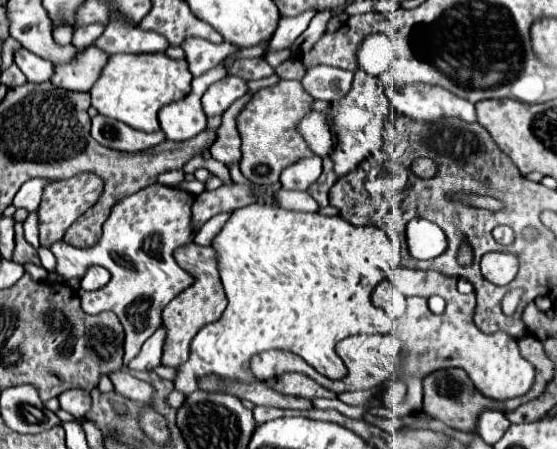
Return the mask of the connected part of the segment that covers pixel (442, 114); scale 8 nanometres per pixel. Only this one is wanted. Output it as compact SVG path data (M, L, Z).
M410 84L398 90L388 88L386 94L398 112L418 122L428 124L440 118L462 118L466 122L476 122L474 104L440 86Z

